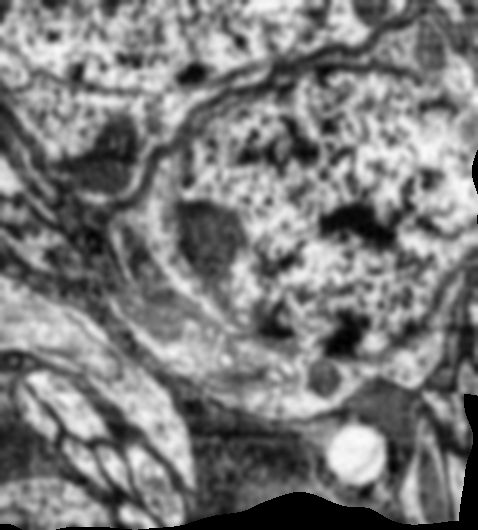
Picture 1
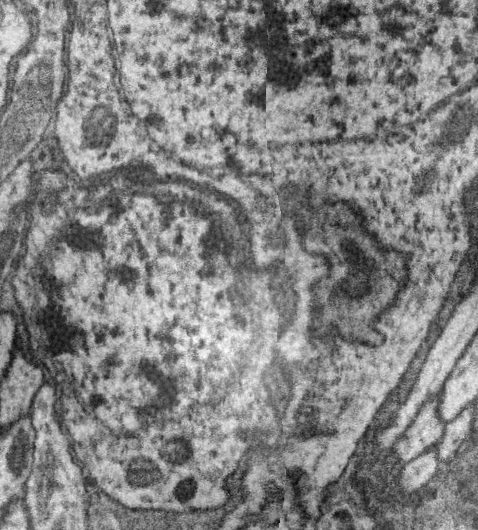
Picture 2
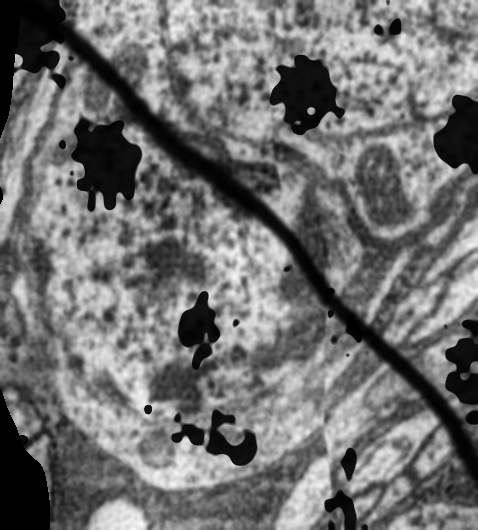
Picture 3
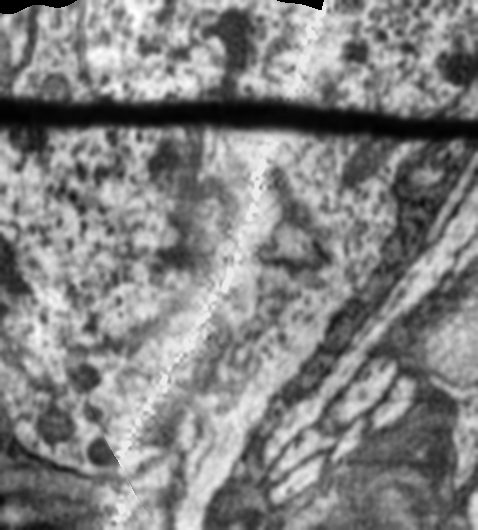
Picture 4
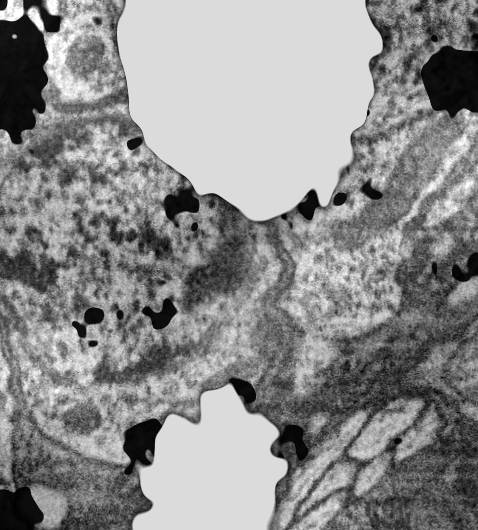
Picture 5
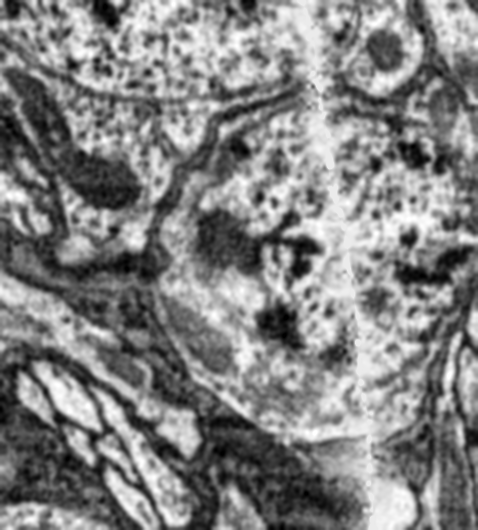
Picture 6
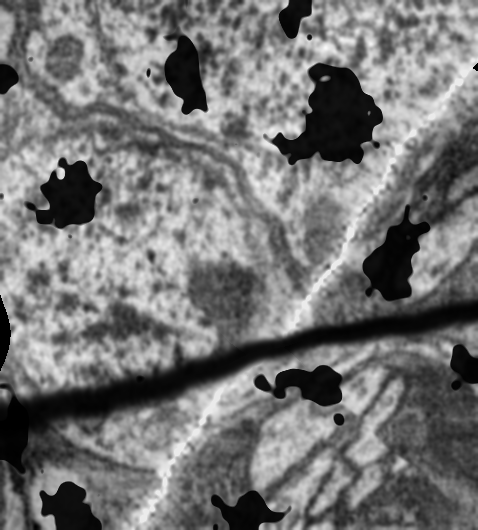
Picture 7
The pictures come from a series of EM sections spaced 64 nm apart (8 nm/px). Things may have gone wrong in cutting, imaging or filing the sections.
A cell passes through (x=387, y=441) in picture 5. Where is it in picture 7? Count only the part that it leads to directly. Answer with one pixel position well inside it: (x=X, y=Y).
(x=350, y=399)

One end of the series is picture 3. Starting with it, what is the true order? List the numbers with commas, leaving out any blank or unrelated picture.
3, 1, 7, 6, 5, 4, 2

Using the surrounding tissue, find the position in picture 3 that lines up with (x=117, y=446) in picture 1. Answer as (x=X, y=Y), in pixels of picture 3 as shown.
(x=364, y=479)

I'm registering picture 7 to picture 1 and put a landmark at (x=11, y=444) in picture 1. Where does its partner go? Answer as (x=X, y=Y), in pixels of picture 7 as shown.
(x=421, y=488)

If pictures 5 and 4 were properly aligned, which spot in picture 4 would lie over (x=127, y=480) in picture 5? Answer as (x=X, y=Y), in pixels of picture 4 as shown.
(x=97, y=497)

